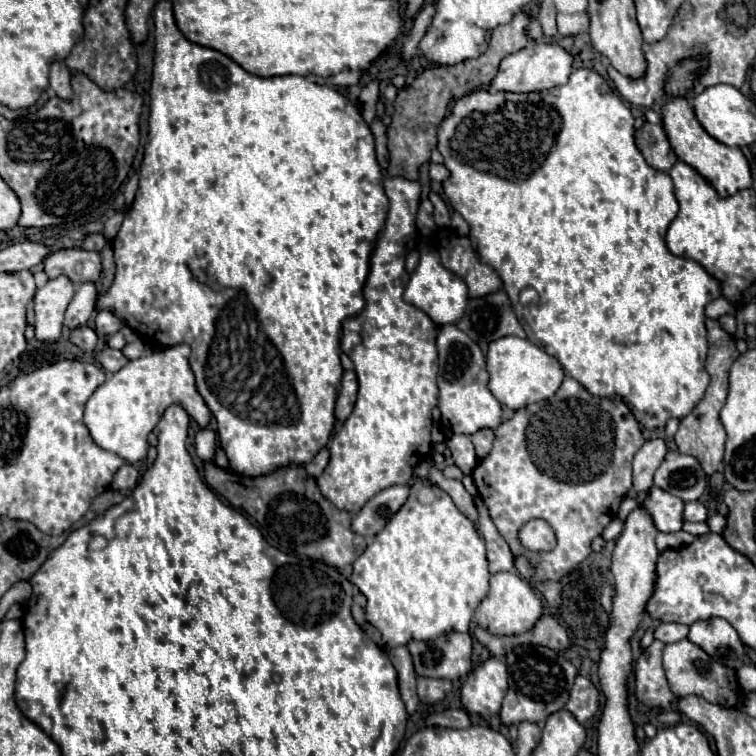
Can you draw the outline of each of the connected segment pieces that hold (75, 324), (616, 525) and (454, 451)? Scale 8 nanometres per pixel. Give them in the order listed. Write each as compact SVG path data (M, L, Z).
M93 282L81 284L81 288L75 292L75 296L65 312L65 326L71 330L85 326L85 322L89 320L89 316L95 310L95 302L97 302L95 284Z
M613 518L601 536L603 536L603 540L615 540L621 534L621 530L623 530L623 522L619 518Z
M455 434L447 440L447 446L451 450L451 456L455 460L455 466L463 472L463 474L471 474L477 466L477 456L475 456L475 448L469 436L463 434Z

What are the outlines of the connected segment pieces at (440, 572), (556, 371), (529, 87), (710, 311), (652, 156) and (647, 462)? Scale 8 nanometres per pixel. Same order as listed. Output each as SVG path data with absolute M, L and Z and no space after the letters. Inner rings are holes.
M417 482L411 486L409 500L355 560L351 582L365 594L367 620L381 632L383 648L391 650L407 644L409 640L429 642L439 638L439 634L467 632L475 608L487 596L489 576L485 542L473 522L459 512L447 492L437 486ZM423 492L431 492L433 500L423 500Z
M515 336L499 338L489 344L487 370L491 376L489 390L503 406L509 406L513 410L519 410L527 404L551 398L559 390L565 378L565 372L557 358L551 358L547 352L543 352L529 340L515 338Z
M535 42L525 46L523 50L509 54L503 58L499 64L497 76L491 80L489 90L491 92L539 92L539 90L549 90L555 86L561 86L567 82L571 74L571 54L565 52L557 44L545 44L545 42Z
M717 298L717 300L713 300L713 302L705 308L705 314L707 314L709 318L719 318L719 316L723 316L723 314L735 314L735 306L733 306L731 302L727 302L725 298Z
M645 122L635 134L635 142L637 142L637 148L641 150L641 154L645 156L645 160L655 170L669 172L671 166L677 162L677 154L673 152L663 126Z
M661 438L647 440L633 458L633 494L643 496L653 486L653 474L667 454L667 444Z

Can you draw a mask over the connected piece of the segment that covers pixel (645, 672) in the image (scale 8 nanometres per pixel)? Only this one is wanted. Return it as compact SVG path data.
M655 640L641 656L635 660L635 698L647 708L669 708L675 702L673 692L669 690L663 666L661 652L663 642Z

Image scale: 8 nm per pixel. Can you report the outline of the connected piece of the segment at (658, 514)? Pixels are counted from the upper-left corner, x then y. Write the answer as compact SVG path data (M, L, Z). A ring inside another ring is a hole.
M653 486L649 490L643 506L651 510L659 532L679 532L681 530L683 506L685 506L685 502L681 498L675 498L673 494L667 494L665 490L659 490L657 486Z

